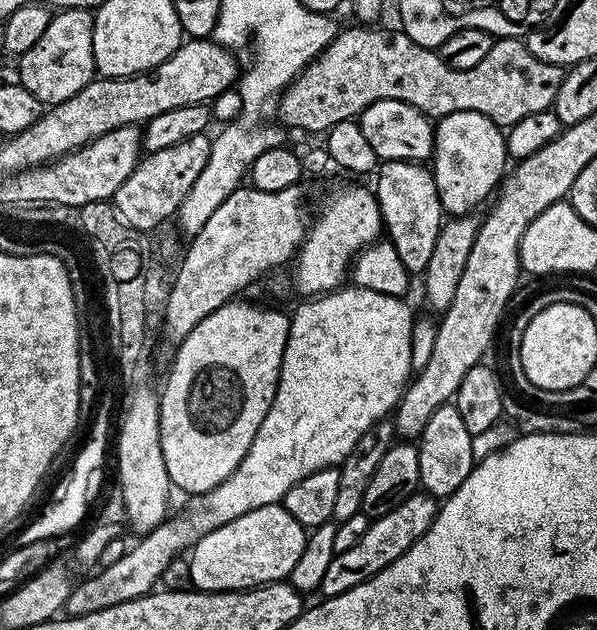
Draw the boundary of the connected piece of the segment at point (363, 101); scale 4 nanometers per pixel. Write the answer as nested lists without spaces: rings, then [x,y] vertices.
[[[361,23],[354,24],[354,26],[354,29],[342,28],[337,32],[333,42],[328,45],[326,49],[321,52],[321,54],[317,56],[291,84],[289,84],[284,93],[281,94],[275,105],[275,113],[277,109],[278,115],[281,116],[281,118],[279,118],[280,124],[284,126],[286,130],[302,129],[305,133],[318,133],[318,135],[324,135],[329,132],[331,127],[335,127],[335,123],[343,123],[344,121],[352,121],[360,118],[363,110],[367,107],[371,107],[371,103],[382,101],[383,99],[399,99],[403,103],[415,107],[420,113],[425,114],[425,116],[430,119],[440,119],[447,115],[451,115],[455,111],[475,111],[479,115],[487,115],[487,119],[491,119],[497,125],[508,127],[515,123],[519,123],[519,119],[527,119],[527,115],[535,115],[544,109],[552,110],[553,104],[555,103],[555,95],[559,95],[559,85],[563,83],[563,79],[565,78],[565,69],[562,68],[562,66],[552,65],[543,59],[539,59],[535,55],[531,55],[531,51],[525,45],[524,40],[516,37],[502,37],[494,40],[491,51],[487,51],[487,56],[475,67],[471,67],[470,69],[453,69],[441,58],[440,52],[432,49],[424,49],[419,43],[412,41],[412,39],[410,39],[410,37],[408,37],[408,35],[400,28],[373,29],[377,27],[366,27]]]

